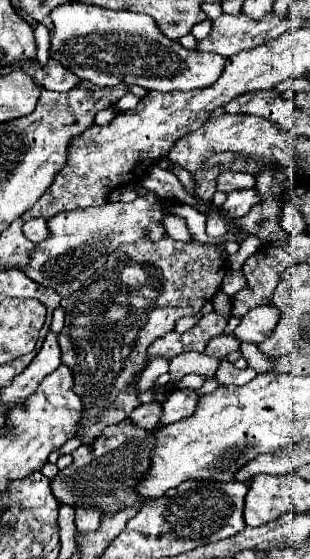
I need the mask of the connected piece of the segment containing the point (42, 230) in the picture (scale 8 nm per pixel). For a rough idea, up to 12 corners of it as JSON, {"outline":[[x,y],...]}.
{"outline":[[32,218],[22,226],[30,242],[46,238],[46,220]]}

